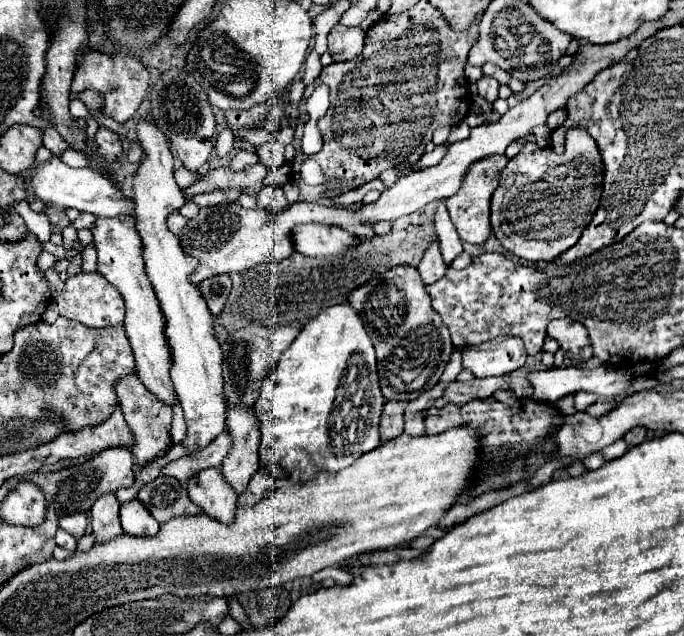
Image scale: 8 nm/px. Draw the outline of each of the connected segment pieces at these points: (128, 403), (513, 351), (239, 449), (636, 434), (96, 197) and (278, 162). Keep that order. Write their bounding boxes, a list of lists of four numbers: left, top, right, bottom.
[[116,370,172,464],[462,336,526,378],[222,408,260,494],[624,426,646,448],[26,156,134,218],[258,140,284,170]]

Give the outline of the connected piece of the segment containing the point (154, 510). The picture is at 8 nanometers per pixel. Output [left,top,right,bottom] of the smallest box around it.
[136,476,200,524]

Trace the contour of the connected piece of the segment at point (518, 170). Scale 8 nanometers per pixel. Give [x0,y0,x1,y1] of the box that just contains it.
[490,128,604,262]

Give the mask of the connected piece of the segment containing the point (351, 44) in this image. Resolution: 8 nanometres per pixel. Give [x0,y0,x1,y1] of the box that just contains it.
[328,24,364,62]

